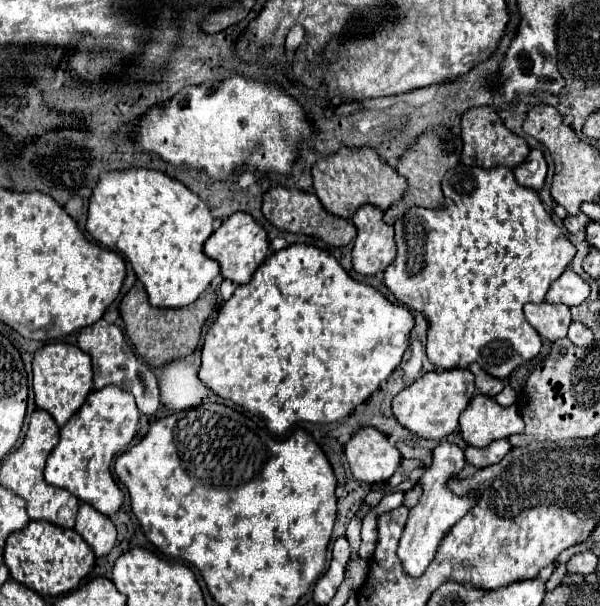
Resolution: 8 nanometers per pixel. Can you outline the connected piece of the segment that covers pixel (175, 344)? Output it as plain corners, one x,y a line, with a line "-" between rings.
135,284
121,300
119,304
119,314
123,318
125,324
125,332
129,336
129,340
133,342
137,354
153,368
165,366
167,362
175,360
175,358
183,358
193,354
193,350
199,344
199,336
201,336
201,328
205,324
205,320
209,318
209,314
213,312
217,304
217,294
215,290
207,288
203,292
203,296
199,296
199,300
195,300
189,306
183,308
155,308
149,304
147,294
143,290
141,284

